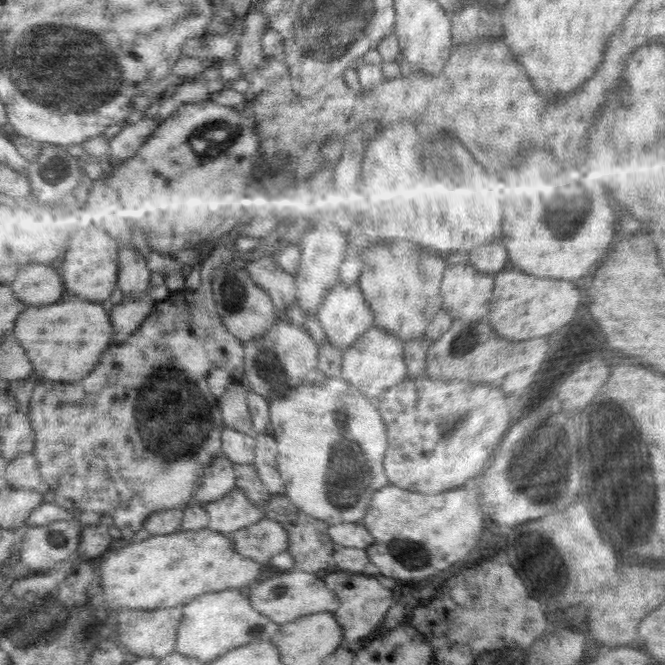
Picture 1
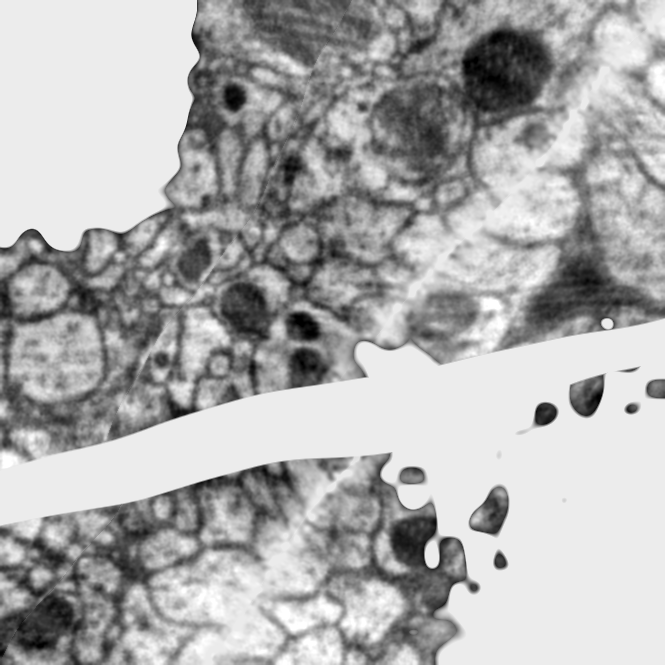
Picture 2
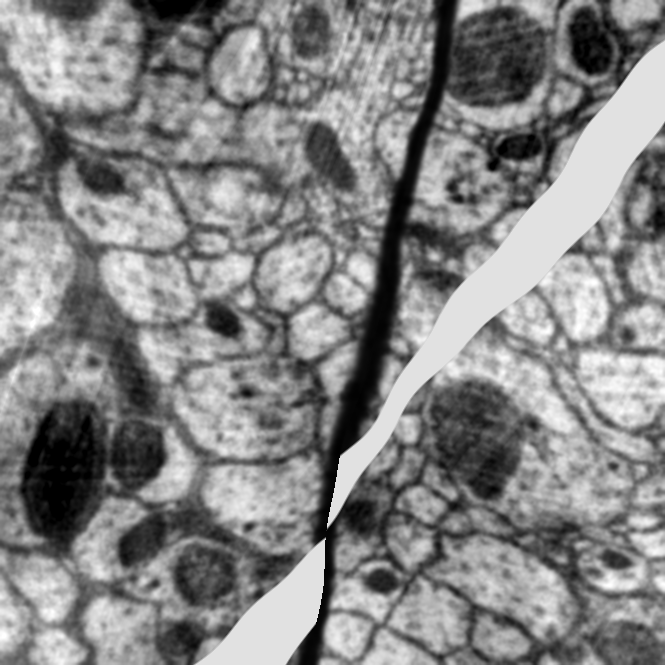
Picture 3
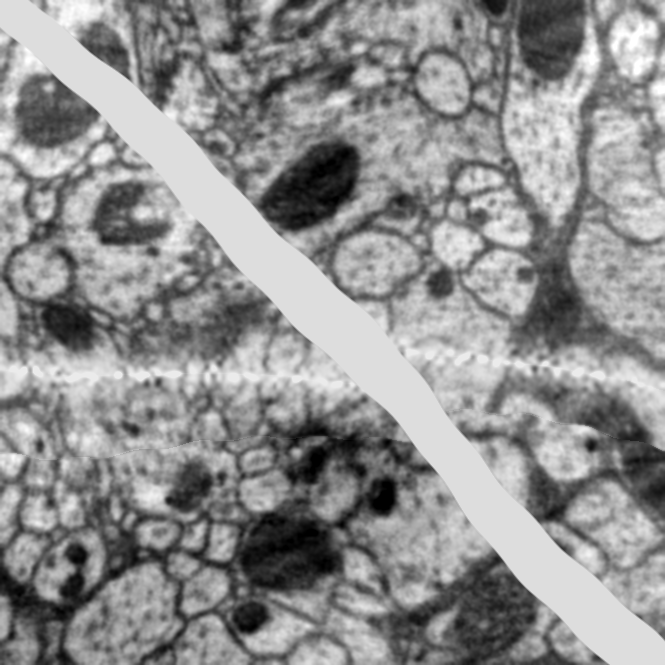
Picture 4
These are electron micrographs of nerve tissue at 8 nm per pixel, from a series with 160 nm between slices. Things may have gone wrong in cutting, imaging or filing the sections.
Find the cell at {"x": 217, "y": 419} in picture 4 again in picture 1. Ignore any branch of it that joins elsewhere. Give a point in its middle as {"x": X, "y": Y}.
{"x": 235, "y": 410}

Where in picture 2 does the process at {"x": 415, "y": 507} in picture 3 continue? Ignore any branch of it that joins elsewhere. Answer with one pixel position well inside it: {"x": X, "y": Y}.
{"x": 228, "y": 513}

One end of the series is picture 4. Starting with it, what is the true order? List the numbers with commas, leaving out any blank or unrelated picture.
4, 3, 1, 2

